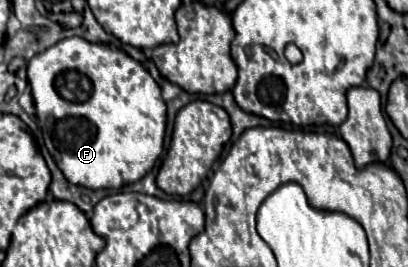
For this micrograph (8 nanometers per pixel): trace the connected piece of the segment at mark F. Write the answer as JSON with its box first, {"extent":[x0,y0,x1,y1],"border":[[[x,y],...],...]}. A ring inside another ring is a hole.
{"extent":[28,37,166,189],"border":[[[70,37],[70,39],[62,39],[56,45],[52,45],[50,49],[34,55],[28,61],[28,81],[30,81],[30,89],[32,89],[32,97],[34,97],[34,105],[36,105],[36,117],[38,117],[38,125],[44,133],[44,143],[46,149],[50,151],[50,155],[54,157],[56,165],[62,169],[64,177],[74,183],[74,185],[82,185],[88,189],[118,189],[124,183],[134,183],[138,179],[142,179],[156,163],[156,159],[162,153],[162,145],[164,145],[164,129],[166,129],[166,103],[160,95],[160,87],[158,83],[150,77],[150,73],[136,61],[132,59],[128,53],[102,45],[102,43],[90,43],[82,37]]]}

